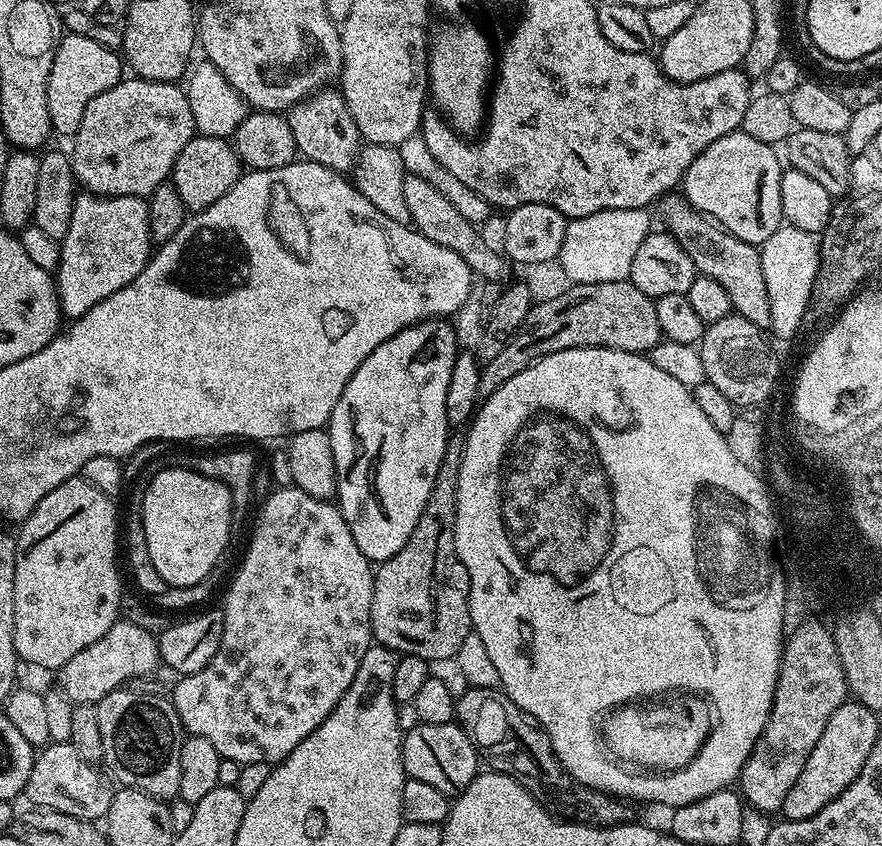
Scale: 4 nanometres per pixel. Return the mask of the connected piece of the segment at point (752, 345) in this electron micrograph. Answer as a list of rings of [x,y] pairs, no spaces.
[[[738,315],[718,318],[718,322],[707,325],[704,337],[700,339],[699,349],[702,366],[706,366],[705,381],[713,383],[735,406],[745,408],[751,404],[764,404],[771,398],[771,392],[778,388],[776,379],[780,376],[780,364],[772,353],[770,345],[764,341],[765,333],[754,322]]]

